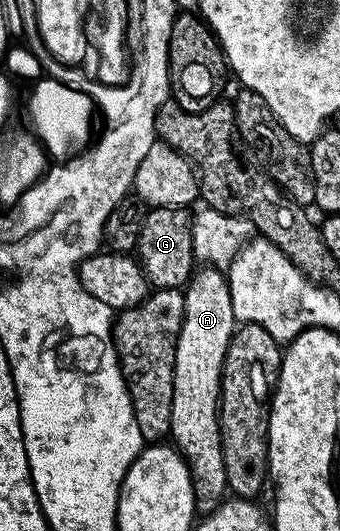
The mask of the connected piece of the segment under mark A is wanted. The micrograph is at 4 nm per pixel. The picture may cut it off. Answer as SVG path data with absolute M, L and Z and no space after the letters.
M209 264L201 268L191 273L190 280L184 287L184 320L176 340L169 437L183 458L190 463L197 509L209 512L223 501L228 490L218 423L218 401L224 356L236 329L236 319L232 312L227 275Z

